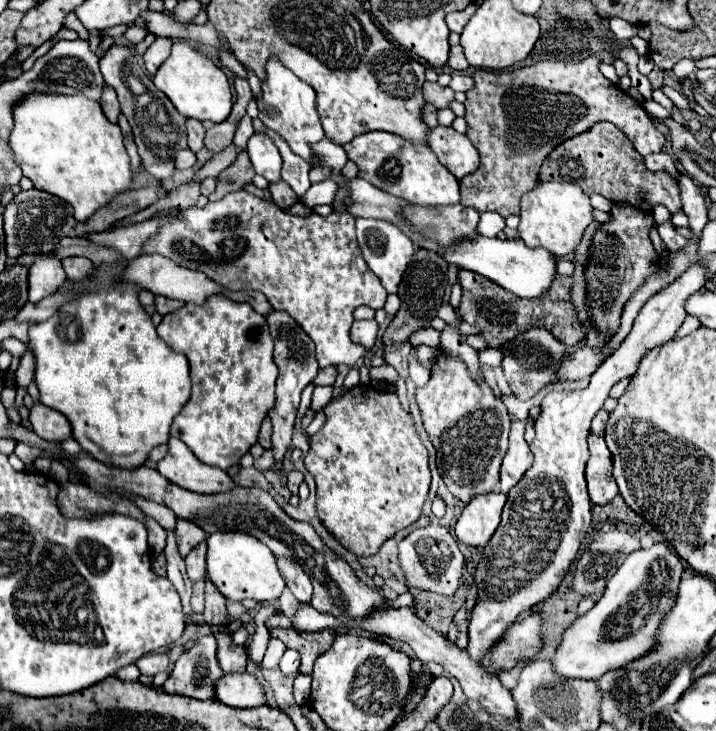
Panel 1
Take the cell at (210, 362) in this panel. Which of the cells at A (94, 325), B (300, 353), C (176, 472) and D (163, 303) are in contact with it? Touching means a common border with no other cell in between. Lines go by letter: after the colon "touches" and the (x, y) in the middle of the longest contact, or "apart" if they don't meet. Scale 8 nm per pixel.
A: touches (189, 375)
B: touches (274, 362)
C: touches (195, 454)
D: touches (174, 309)

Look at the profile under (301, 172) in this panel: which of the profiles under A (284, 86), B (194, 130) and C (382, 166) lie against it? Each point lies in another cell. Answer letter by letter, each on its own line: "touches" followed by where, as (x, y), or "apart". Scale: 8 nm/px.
A: touches (289, 146)
B: apart
C: apart

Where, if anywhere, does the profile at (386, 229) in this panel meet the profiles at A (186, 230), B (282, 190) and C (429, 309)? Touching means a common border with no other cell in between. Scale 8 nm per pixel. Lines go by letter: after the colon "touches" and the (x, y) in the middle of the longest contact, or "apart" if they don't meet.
A: touches (365, 260)
B: apart
C: touches (406, 269)

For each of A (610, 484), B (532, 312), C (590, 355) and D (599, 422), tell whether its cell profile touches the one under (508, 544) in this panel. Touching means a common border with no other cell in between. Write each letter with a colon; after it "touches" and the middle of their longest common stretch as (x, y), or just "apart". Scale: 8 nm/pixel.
A: touches (584, 470)
B: apart
C: touches (600, 365)
D: touches (593, 418)

